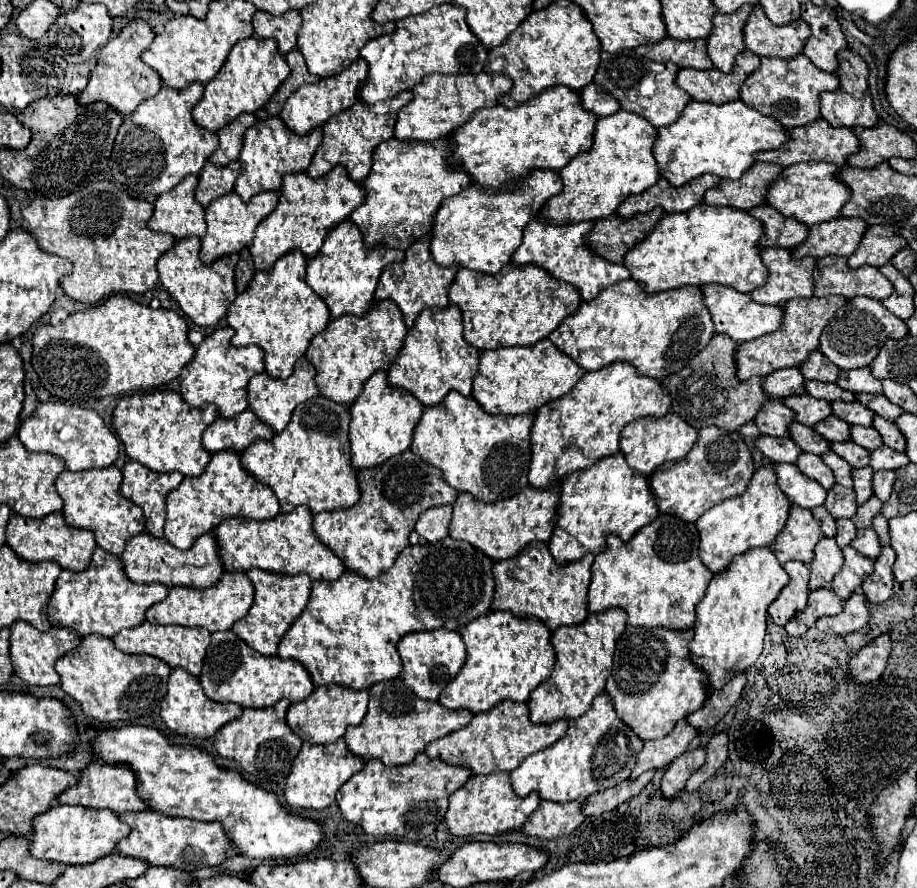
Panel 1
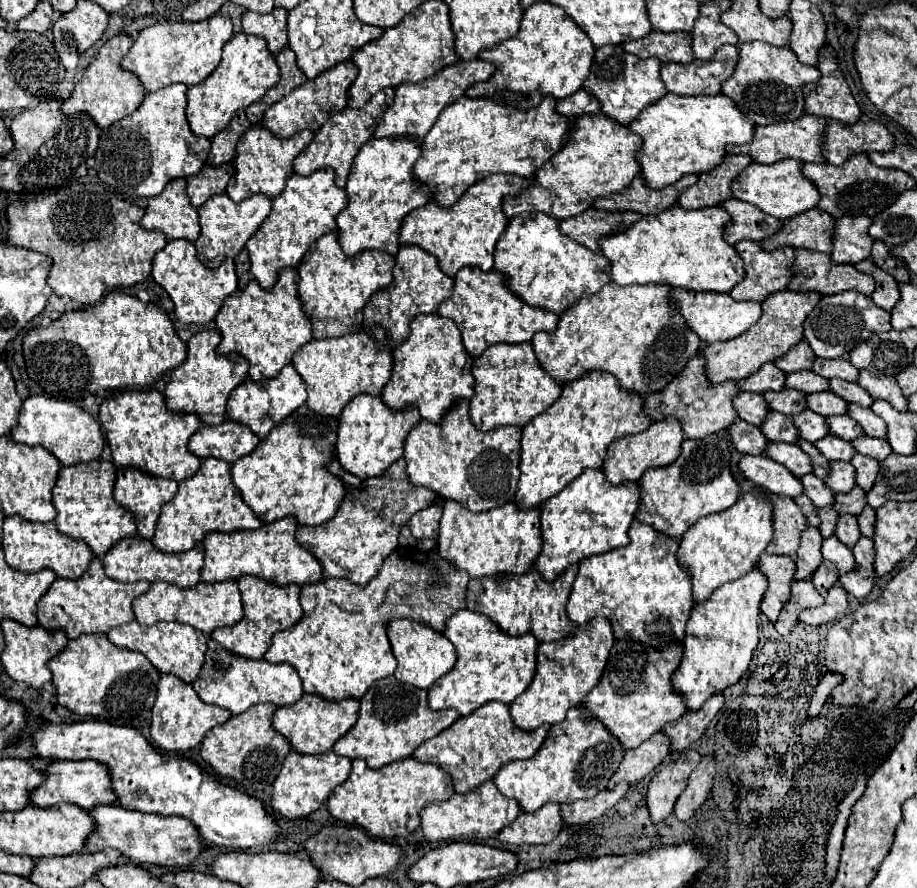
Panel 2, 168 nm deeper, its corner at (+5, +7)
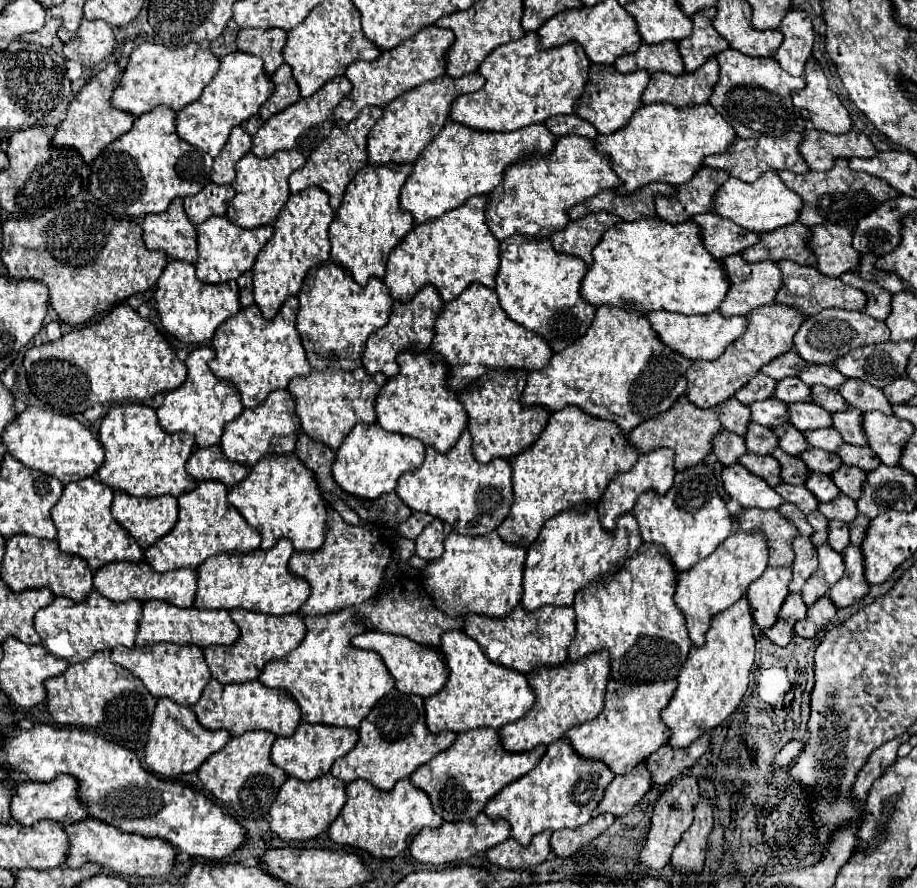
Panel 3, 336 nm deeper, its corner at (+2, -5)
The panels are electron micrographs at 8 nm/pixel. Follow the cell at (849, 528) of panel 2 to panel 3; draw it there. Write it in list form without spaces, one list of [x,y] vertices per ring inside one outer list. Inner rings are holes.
[[[837,520],[829,522],[829,536],[827,542],[833,546],[833,550],[843,552],[843,546],[849,542],[849,526]]]

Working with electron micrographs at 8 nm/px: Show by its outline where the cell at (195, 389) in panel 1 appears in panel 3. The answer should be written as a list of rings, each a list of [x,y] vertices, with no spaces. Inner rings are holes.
[[[197,346],[185,360],[187,364],[187,380],[173,392],[167,392],[163,398],[163,406],[157,408],[159,426],[163,426],[169,434],[191,434],[199,448],[209,448],[219,444],[223,428],[227,422],[235,420],[241,412],[241,398],[235,386],[227,380],[217,380],[208,364],[215,357],[211,346]]]

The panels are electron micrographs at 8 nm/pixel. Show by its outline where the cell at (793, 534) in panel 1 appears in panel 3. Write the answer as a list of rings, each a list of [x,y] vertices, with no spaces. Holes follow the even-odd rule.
[[[743,510],[735,516],[737,524],[745,532],[761,530],[767,538],[769,548],[769,566],[791,566],[793,564],[793,550],[791,540],[797,536],[797,528],[783,518],[777,510]]]

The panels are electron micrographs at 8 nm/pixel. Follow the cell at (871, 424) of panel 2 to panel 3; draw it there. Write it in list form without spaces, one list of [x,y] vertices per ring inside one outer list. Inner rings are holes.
[[[847,408],[843,412],[833,412],[831,420],[833,420],[833,428],[841,434],[841,438],[847,444],[855,444],[855,446],[867,446],[867,440],[863,438],[863,428],[861,428],[861,410],[855,408]]]

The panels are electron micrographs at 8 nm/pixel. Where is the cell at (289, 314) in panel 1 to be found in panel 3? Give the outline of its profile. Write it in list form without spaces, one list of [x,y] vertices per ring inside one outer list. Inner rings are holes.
[[[291,296],[285,300],[285,306],[279,310],[279,314],[267,320],[261,318],[259,308],[253,304],[239,310],[239,314],[231,316],[215,332],[211,340],[215,358],[209,362],[209,368],[219,380],[229,380],[237,386],[241,394],[241,404],[245,408],[259,406],[271,392],[287,388],[291,378],[307,376],[311,372],[299,340],[299,332],[295,330],[297,308],[297,296]]]

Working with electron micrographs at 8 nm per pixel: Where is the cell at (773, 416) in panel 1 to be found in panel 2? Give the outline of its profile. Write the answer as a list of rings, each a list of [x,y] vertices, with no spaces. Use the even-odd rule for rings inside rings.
[[[738,392],[734,398],[734,408],[738,412],[738,416],[754,426],[762,426],[770,408],[768,402],[762,394],[754,394],[754,392]]]

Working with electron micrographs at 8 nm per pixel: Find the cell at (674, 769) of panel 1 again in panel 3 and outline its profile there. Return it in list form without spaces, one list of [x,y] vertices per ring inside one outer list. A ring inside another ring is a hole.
[[[691,776],[675,780],[659,796],[659,800],[655,804],[655,810],[653,810],[653,816],[651,816],[651,828],[649,828],[649,834],[647,834],[647,844],[643,846],[643,850],[639,854],[639,862],[645,868],[661,870],[661,868],[667,866],[673,848],[681,840],[683,832],[689,828],[689,822],[693,822],[693,810],[695,810],[697,802],[699,802],[699,788],[697,788],[697,780],[691,778]]]

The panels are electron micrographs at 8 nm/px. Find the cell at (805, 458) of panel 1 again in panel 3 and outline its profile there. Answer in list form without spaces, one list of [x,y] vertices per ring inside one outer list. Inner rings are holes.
[[[745,454],[741,458],[741,466],[747,466],[747,470],[759,478],[763,478],[771,488],[781,484],[779,478],[779,462],[775,458],[767,456],[757,456],[757,454]]]

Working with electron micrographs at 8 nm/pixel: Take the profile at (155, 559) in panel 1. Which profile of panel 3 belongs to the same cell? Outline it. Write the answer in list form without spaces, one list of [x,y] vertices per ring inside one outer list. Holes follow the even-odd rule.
[[[111,562],[103,568],[99,568],[95,572],[93,578],[93,588],[111,598],[113,602],[123,602],[123,600],[165,600],[169,604],[175,604],[179,608],[189,608],[193,606],[193,598],[195,598],[195,582],[197,582],[197,572],[191,568],[179,568],[179,570],[171,570],[171,572],[155,572],[151,570],[151,566],[147,562]]]

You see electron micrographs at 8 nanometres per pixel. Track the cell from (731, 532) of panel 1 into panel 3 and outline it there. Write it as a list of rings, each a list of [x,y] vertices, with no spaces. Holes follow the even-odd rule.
[[[735,532],[723,544],[719,544],[711,556],[697,562],[691,570],[679,574],[675,604],[685,614],[685,626],[691,638],[691,646],[695,648],[703,646],[705,632],[711,626],[711,618],[727,610],[739,598],[743,598],[749,584],[757,580],[765,568],[767,568],[767,542],[763,542],[763,534]]]

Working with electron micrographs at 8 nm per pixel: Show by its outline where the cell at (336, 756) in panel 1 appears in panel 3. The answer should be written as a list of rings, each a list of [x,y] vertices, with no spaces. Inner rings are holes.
[[[325,774],[315,782],[295,782],[295,778],[287,778],[285,784],[279,788],[279,794],[269,810],[271,832],[285,842],[311,840],[329,828],[329,824],[339,816],[343,804],[345,784],[331,774]]]

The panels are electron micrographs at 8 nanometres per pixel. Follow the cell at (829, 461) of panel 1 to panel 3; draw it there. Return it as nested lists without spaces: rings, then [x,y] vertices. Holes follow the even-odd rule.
[[[775,450],[771,452],[771,456],[781,464],[781,480],[785,484],[801,484],[803,478],[807,478],[809,470],[807,466],[803,466],[803,462],[799,462],[797,456],[791,456],[791,454],[783,454],[783,450]]]

